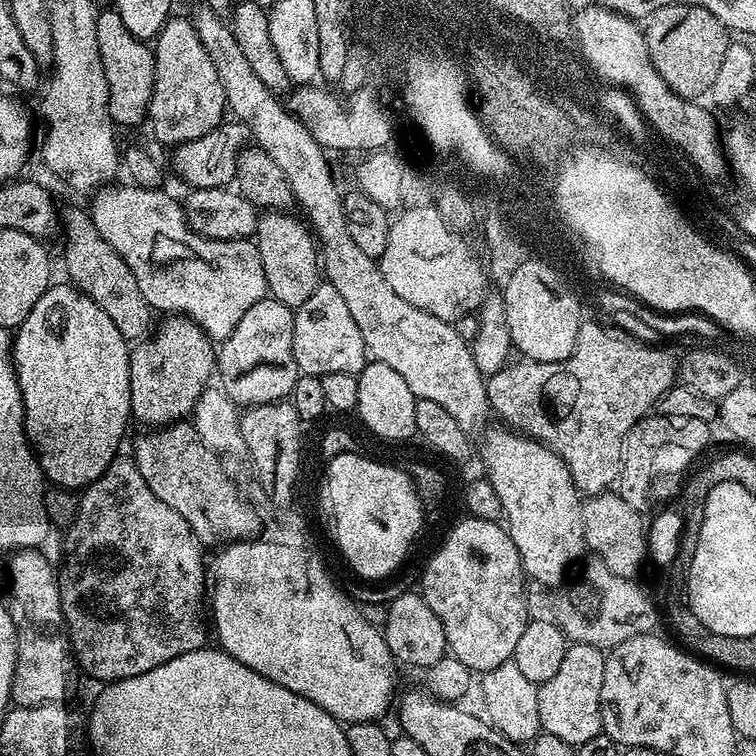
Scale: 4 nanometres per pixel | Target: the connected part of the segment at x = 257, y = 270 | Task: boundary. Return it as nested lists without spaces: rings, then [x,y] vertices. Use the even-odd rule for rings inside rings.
[[[131,182],[113,183],[104,186],[91,197],[90,215],[98,234],[114,246],[114,250],[130,266],[142,290],[142,298],[157,313],[183,314],[189,316],[213,342],[223,342],[234,334],[234,326],[254,302],[269,295],[266,273],[257,245],[251,239],[212,240],[189,229],[188,220],[182,211],[181,201],[160,188],[137,188]]]

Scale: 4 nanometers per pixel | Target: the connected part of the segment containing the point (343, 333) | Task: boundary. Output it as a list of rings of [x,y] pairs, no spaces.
[[[320,282],[310,298],[294,312],[294,362],[297,373],[306,376],[325,376],[350,372],[359,374],[366,363],[362,333],[346,307],[342,294],[327,282]]]

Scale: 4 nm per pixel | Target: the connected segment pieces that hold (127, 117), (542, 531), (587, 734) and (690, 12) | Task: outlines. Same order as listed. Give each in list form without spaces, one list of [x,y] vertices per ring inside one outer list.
[[[114,10],[101,11],[97,15],[96,29],[98,30],[98,50],[102,54],[102,70],[106,74],[108,112],[112,115],[112,123],[117,126],[140,123],[143,125],[148,119],[148,107],[154,94],[154,82],[156,81],[156,75],[154,74],[156,58],[153,49],[145,41],[134,38],[134,34],[130,34],[130,30],[126,30],[122,18]]]
[[[507,426],[499,427],[489,427],[483,433],[483,436],[485,435],[484,468],[488,471],[485,472],[487,480],[494,486],[498,498],[502,498],[503,519],[506,521],[508,537],[514,542],[520,560],[524,564],[524,571],[531,579],[533,576],[540,584],[563,585],[566,580],[564,571],[586,552],[582,510],[580,509],[582,500],[578,495],[576,484],[572,481],[572,475],[566,462],[562,462],[558,454],[554,454],[544,444],[539,444],[537,440],[522,436]]]
[[[569,643],[566,655],[550,682],[539,685],[538,718],[544,732],[562,738],[562,742],[579,746],[604,730],[600,703],[602,702],[602,674],[606,674],[605,653],[589,644]]]
[[[673,2],[651,12],[642,27],[650,58],[670,90],[677,92],[683,100],[695,101],[711,89],[730,43],[730,29],[714,18],[710,10],[698,2]]]

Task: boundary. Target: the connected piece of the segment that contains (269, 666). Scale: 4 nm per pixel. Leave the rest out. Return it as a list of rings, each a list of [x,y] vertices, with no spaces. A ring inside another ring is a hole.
[[[265,538],[228,542],[223,545],[223,548],[224,552],[218,553],[212,560],[212,572],[210,568],[210,624],[214,629],[214,636],[220,639],[218,641],[219,647],[238,662],[250,666],[250,670],[278,682],[278,686],[286,686],[295,696],[301,696],[318,706],[322,706],[322,710],[326,710],[326,714],[330,714],[334,719],[343,722],[345,725],[366,722],[367,720],[379,721],[384,718],[380,716],[387,714],[388,707],[391,704],[393,707],[394,697],[397,695],[397,661],[393,660],[390,650],[386,646],[383,631],[370,626],[370,622],[366,622],[366,618],[360,616],[359,607],[355,603],[352,605],[336,589],[335,582],[328,577],[329,569],[324,568],[312,558],[308,559],[304,547],[276,545]]]

